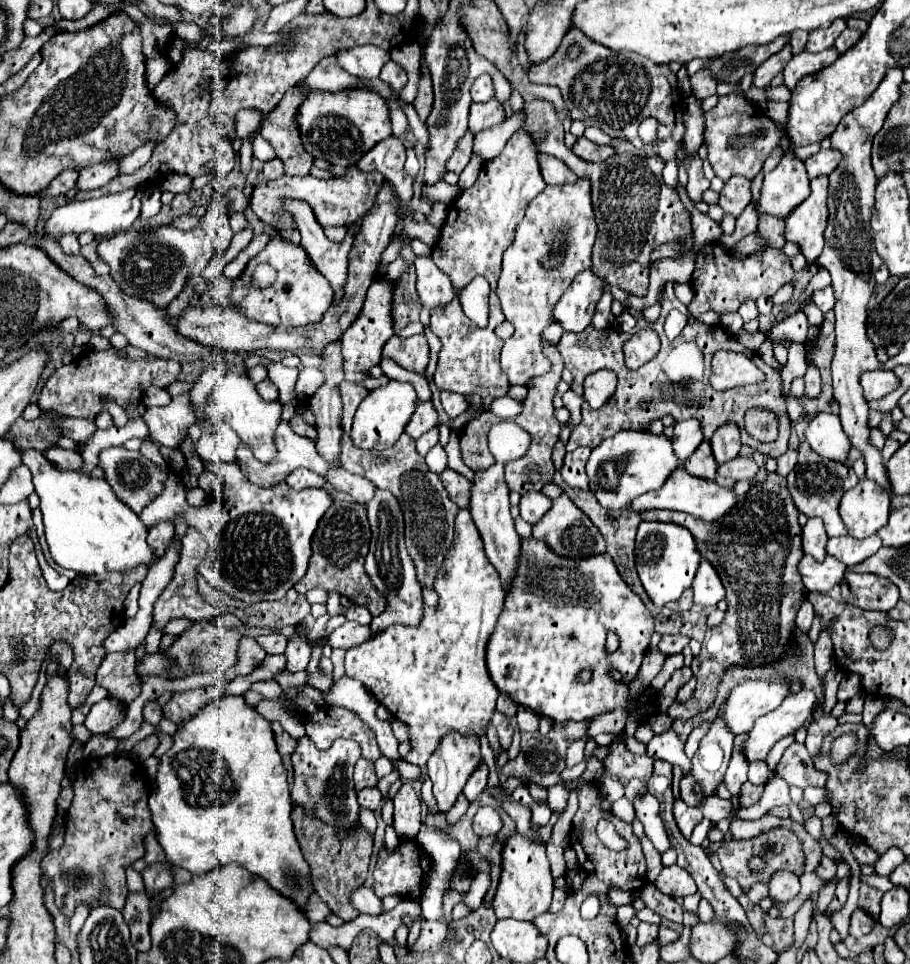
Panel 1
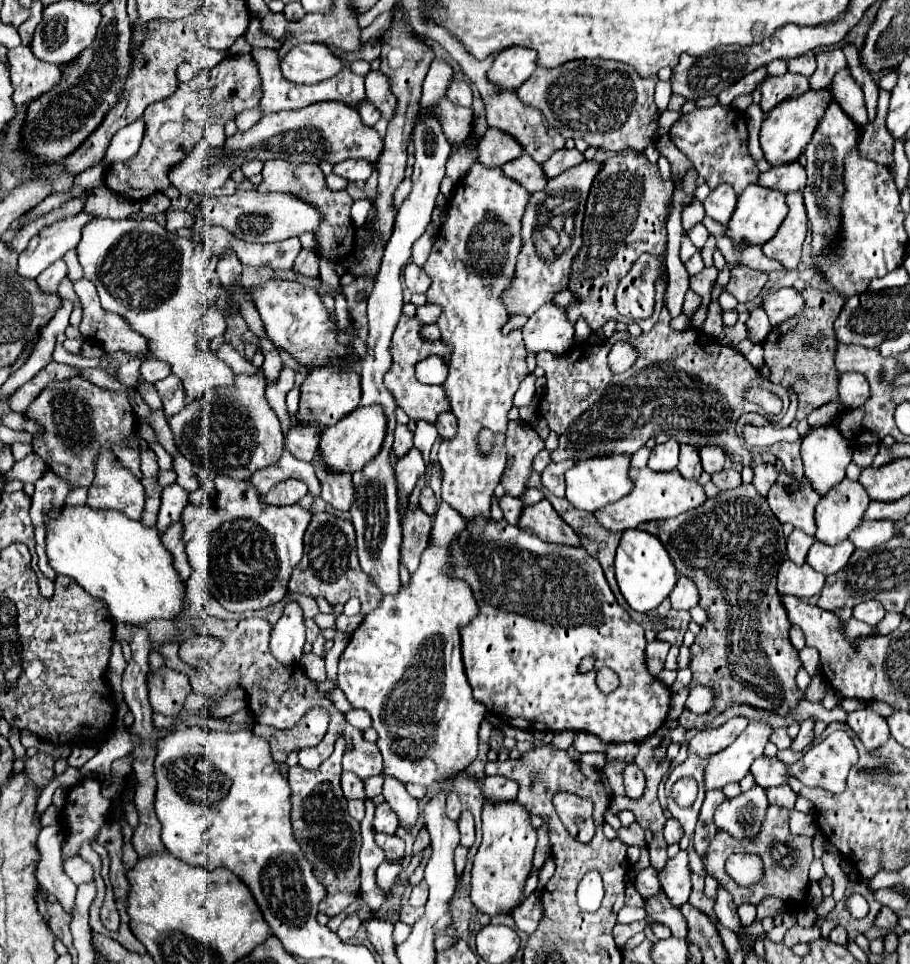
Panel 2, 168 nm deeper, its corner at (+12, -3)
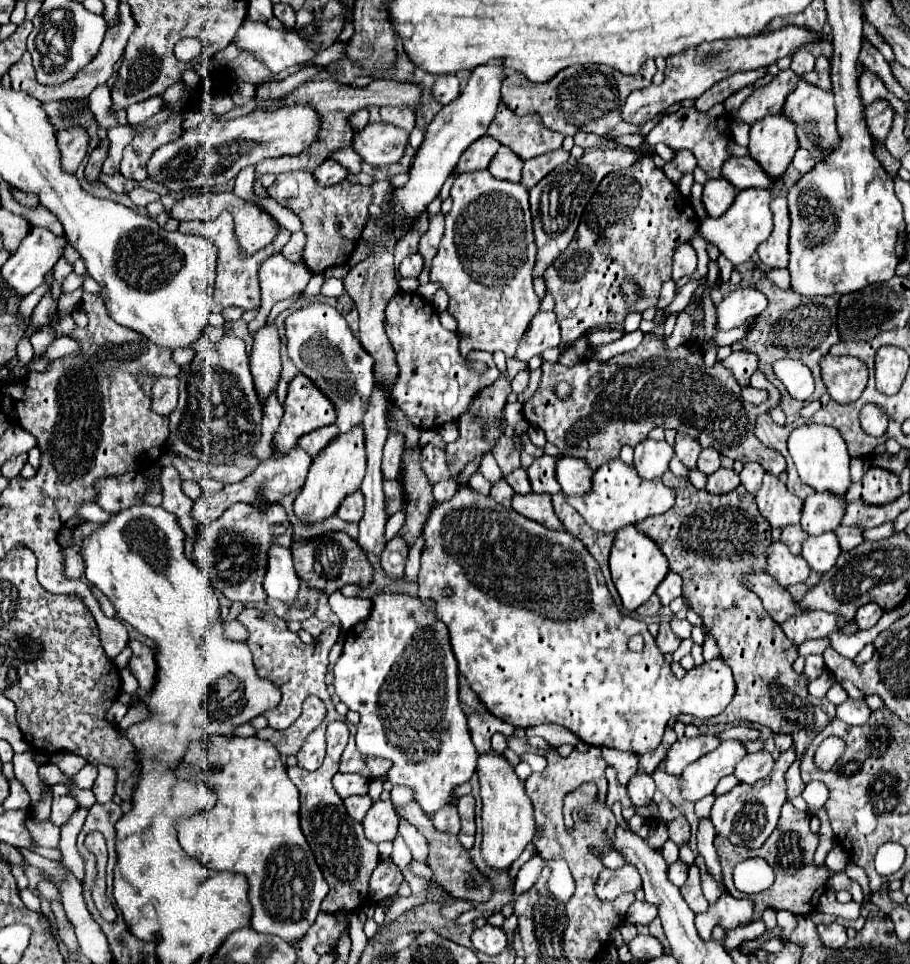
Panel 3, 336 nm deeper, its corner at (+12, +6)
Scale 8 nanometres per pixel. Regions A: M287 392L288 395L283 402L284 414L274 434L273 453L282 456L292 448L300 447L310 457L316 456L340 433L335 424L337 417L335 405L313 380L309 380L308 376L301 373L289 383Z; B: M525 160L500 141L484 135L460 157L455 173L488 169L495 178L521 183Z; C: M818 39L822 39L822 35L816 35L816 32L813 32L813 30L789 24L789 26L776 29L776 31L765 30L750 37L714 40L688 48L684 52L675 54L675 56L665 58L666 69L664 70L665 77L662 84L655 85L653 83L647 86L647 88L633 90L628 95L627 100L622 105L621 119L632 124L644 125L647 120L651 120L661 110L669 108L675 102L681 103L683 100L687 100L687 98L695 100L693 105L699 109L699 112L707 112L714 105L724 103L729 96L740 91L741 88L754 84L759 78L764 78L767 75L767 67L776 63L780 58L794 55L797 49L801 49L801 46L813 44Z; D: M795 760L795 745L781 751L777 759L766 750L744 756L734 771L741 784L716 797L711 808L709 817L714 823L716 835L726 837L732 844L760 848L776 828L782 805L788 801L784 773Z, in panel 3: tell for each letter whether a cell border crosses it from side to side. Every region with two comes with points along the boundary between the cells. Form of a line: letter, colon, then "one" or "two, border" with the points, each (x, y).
A: two, border (334, 423), (304, 433), (296, 441), (296, 446)
B: two, border (503, 145), (493, 155), (487, 168)
C: two, border (766, 67), (756, 67), (729, 75), (712, 85), (695, 101)
D: two, border (775, 759), (766, 775), (751, 784), (741, 783)

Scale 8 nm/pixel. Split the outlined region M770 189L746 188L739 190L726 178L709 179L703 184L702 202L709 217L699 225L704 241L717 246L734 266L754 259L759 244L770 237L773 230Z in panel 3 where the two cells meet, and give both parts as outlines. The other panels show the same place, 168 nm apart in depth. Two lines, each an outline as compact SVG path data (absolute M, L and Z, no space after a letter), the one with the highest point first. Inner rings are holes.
M726 178L709 179L703 184L702 202L709 217L724 215L737 196L737 189Z
M746 188L737 191L736 199L724 215L719 218L708 217L701 222L699 230L702 238L717 246L734 266L754 259L759 244L768 239L773 230L772 199L770 189Z

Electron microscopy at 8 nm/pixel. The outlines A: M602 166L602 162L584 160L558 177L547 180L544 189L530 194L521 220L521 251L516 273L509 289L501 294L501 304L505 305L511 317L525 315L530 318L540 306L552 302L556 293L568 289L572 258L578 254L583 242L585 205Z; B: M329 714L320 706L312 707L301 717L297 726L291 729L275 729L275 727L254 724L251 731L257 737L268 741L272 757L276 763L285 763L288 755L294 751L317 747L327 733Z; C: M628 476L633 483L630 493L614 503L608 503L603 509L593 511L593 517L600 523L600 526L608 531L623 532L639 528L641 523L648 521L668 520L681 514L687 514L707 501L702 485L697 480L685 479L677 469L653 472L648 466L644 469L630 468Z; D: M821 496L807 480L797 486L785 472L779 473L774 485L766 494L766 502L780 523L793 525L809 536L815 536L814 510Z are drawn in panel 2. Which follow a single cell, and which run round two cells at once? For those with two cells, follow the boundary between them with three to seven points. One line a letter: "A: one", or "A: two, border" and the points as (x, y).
A: one
B: one
C: one
D: one

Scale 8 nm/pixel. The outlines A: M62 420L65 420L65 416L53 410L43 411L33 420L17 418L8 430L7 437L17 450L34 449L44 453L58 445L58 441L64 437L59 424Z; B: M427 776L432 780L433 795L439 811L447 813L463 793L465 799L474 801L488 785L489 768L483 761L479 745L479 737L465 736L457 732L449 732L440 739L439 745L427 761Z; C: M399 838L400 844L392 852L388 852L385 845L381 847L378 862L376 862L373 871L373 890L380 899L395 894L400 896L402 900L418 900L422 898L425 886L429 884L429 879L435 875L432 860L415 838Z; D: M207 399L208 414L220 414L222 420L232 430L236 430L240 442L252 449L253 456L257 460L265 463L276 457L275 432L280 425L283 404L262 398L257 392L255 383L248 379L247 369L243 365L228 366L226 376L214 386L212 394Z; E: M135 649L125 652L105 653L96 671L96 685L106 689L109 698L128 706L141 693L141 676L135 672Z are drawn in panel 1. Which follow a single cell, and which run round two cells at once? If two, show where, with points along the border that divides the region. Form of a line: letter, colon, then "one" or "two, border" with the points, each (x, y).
A: one
B: two, border (482, 761), (467, 778), (462, 788), (463, 792)
C: one
D: one
E: one

